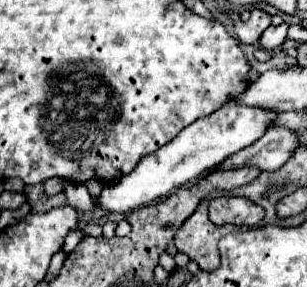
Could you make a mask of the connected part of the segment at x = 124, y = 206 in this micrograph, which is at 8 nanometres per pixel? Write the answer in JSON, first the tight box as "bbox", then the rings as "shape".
{"bbox":[65,102,277,212],"shape":[[[235,102],[223,104],[219,110],[215,110],[209,116],[203,116],[189,124],[183,132],[177,134],[173,142],[163,146],[163,150],[149,154],[141,160],[141,164],[135,168],[135,172],[119,178],[119,182],[105,184],[99,204],[93,204],[87,188],[83,184],[67,184],[65,196],[71,206],[75,206],[79,212],[87,212],[91,208],[101,208],[109,212],[131,212],[135,208],[147,206],[157,198],[163,198],[171,194],[173,190],[181,188],[189,180],[199,178],[203,172],[211,172],[217,168],[223,160],[233,156],[235,152],[243,150],[245,146],[251,146],[257,142],[265,130],[275,122],[277,114],[273,110],[261,110],[251,106],[239,106]]]}

